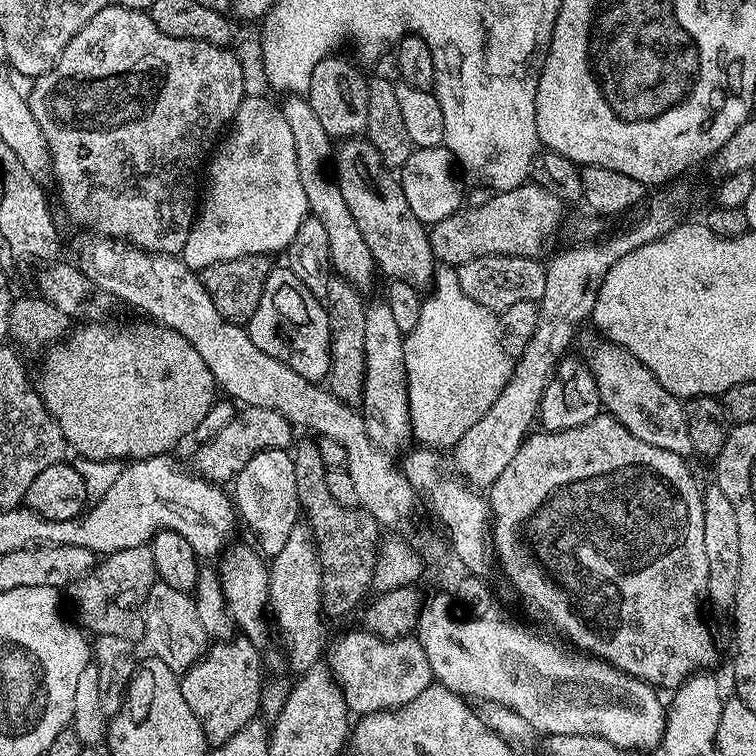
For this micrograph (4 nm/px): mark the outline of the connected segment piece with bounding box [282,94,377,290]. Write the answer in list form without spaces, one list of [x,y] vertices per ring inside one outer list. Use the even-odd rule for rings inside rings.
[[[288,94],[283,97],[282,111],[286,122],[290,125],[290,134],[294,137],[294,154],[298,162],[298,178],[302,178],[302,190],[306,190],[306,202],[311,216],[318,218],[322,226],[326,226],[326,238],[330,238],[330,258],[335,275],[343,276],[353,288],[365,290],[372,284],[372,272],[377,271],[374,258],[370,254],[370,246],[362,239],[358,230],[358,222],[354,222],[354,214],[346,206],[346,198],[342,198],[342,190],[334,175],[330,161],[334,156],[333,137],[326,134],[322,121],[310,110],[310,102],[303,95]]]

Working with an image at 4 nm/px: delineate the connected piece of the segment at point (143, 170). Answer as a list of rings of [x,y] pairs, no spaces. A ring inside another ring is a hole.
[[[109,3],[108,7],[98,10],[90,22],[62,50],[56,60],[56,65],[49,72],[35,77],[32,82],[32,92],[27,96],[28,104],[34,121],[42,130],[49,146],[51,156],[51,175],[56,178],[56,188],[64,199],[64,208],[72,220],[85,224],[93,233],[101,237],[111,237],[114,240],[125,241],[135,248],[146,252],[156,252],[162,255],[175,256],[183,253],[186,238],[190,238],[193,219],[198,211],[198,188],[196,192],[196,171],[205,163],[210,149],[213,147],[212,139],[219,137],[231,125],[238,106],[244,101],[244,68],[240,65],[238,57],[232,53],[228,46],[198,42],[186,38],[170,38],[170,34],[162,34],[158,26],[154,26],[148,12],[139,12],[123,8],[120,3]]]

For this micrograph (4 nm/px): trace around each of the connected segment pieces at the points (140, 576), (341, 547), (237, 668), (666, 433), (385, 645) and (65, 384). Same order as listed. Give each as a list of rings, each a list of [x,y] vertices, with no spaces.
[[[148,544],[130,546],[130,550],[110,553],[103,557],[92,571],[70,585],[72,600],[76,603],[75,619],[79,627],[85,633],[96,636],[114,634],[114,638],[126,638],[133,642],[143,641],[144,599],[156,583],[158,577],[154,566],[154,554]]]
[[[297,439],[294,444],[294,451],[291,453],[294,462],[294,487],[298,490],[298,502],[303,519],[312,530],[312,537],[316,539],[316,553],[320,559],[320,573],[322,574],[322,594],[324,602],[325,617],[344,616],[361,607],[365,601],[364,594],[372,585],[372,571],[376,569],[376,554],[382,543],[382,527],[366,509],[347,508],[338,506],[326,487],[326,474],[328,468],[322,462],[322,454],[318,454],[316,440]]]
[[[240,634],[233,639],[213,643],[203,658],[179,677],[182,698],[186,706],[194,710],[194,718],[198,718],[209,745],[215,746],[234,738],[242,726],[257,719],[261,711],[262,695],[260,670],[262,671],[261,649],[255,648]]]
[[[591,331],[579,333],[578,352],[593,372],[603,411],[622,422],[634,438],[642,438],[642,442],[650,442],[650,446],[662,446],[662,450],[670,450],[679,456],[691,457],[693,451],[690,430],[686,430],[685,401],[670,394],[670,390],[654,378],[652,371],[641,360],[634,358],[634,354],[630,354],[630,350],[618,346],[599,331]]]
[[[348,632],[333,648],[331,645],[326,664],[340,685],[349,713],[360,716],[402,708],[434,682],[430,662],[426,662],[426,650],[411,635],[383,640],[372,632]]]
[[[84,322],[79,325],[77,330],[69,331],[67,337],[58,344],[52,345],[43,353],[44,361],[40,364],[40,373],[35,373],[34,383],[36,392],[42,398],[42,402],[46,406],[46,410],[54,418],[54,422],[58,422],[58,426],[64,435],[64,443],[69,449],[76,451],[77,457],[84,457],[92,460],[116,460],[119,462],[128,462],[134,460],[145,460],[151,456],[163,456],[171,453],[172,447],[179,440],[184,440],[187,436],[191,437],[196,431],[198,422],[202,422],[202,418],[206,418],[206,414],[212,409],[212,405],[218,399],[218,387],[214,378],[214,374],[210,372],[206,363],[203,362],[199,352],[194,350],[194,346],[190,344],[180,333],[176,333],[170,328],[155,322],[145,322],[137,328],[131,328],[130,325],[124,324],[119,328],[116,324],[108,324],[112,322]]]

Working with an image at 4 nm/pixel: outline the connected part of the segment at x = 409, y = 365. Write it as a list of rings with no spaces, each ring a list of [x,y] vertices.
[[[437,267],[434,283],[420,305],[418,326],[404,336],[404,348],[413,437],[430,449],[455,449],[462,434],[466,434],[466,430],[470,430],[470,426],[474,426],[474,422],[478,422],[478,418],[482,418],[482,414],[494,406],[498,394],[502,394],[508,379],[512,377],[514,360],[500,345],[497,313],[462,294],[455,267]]]

